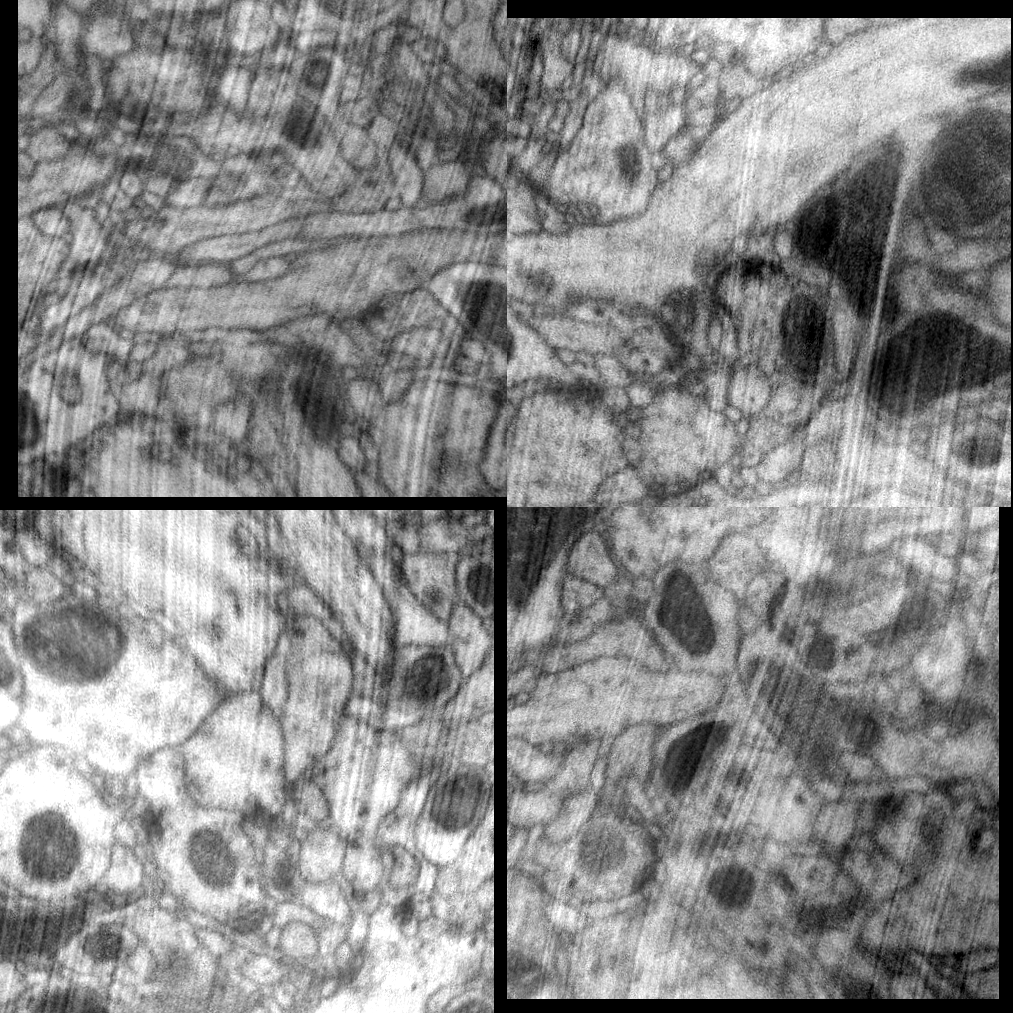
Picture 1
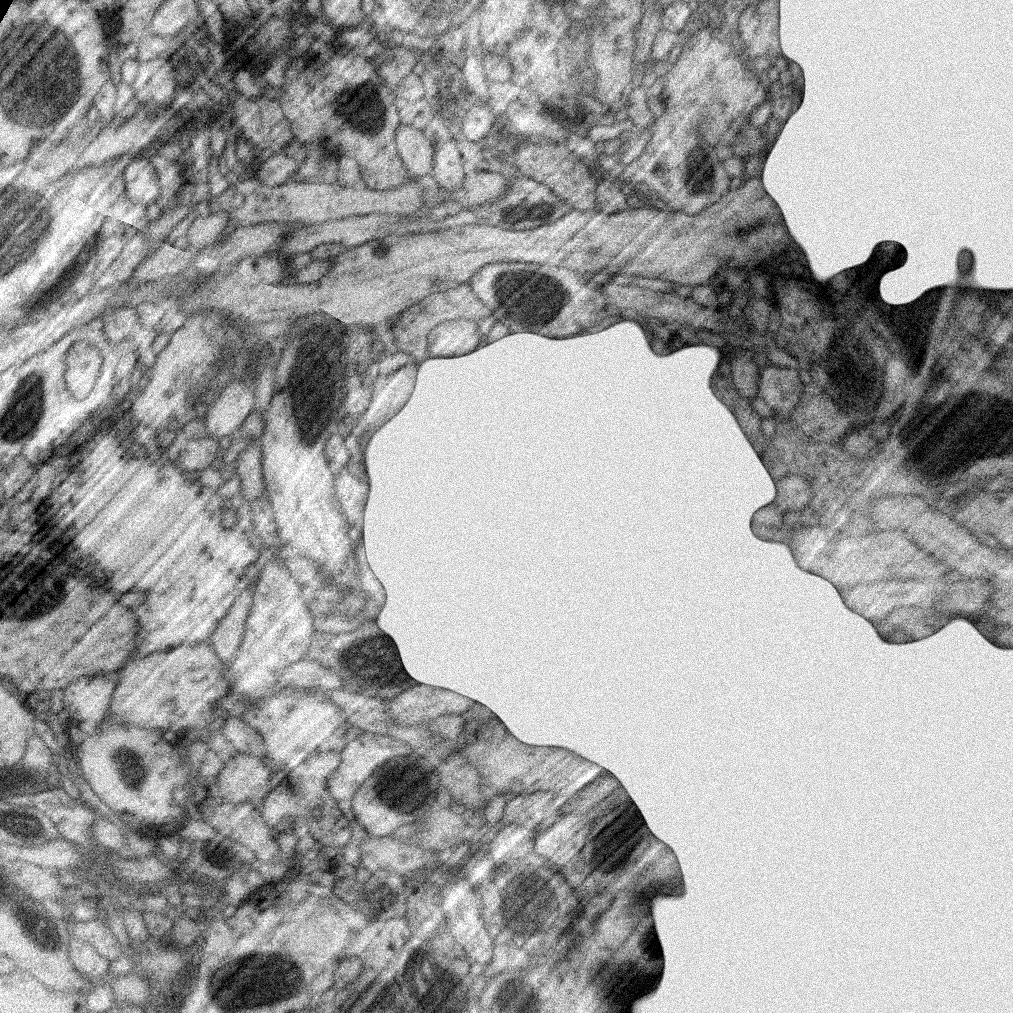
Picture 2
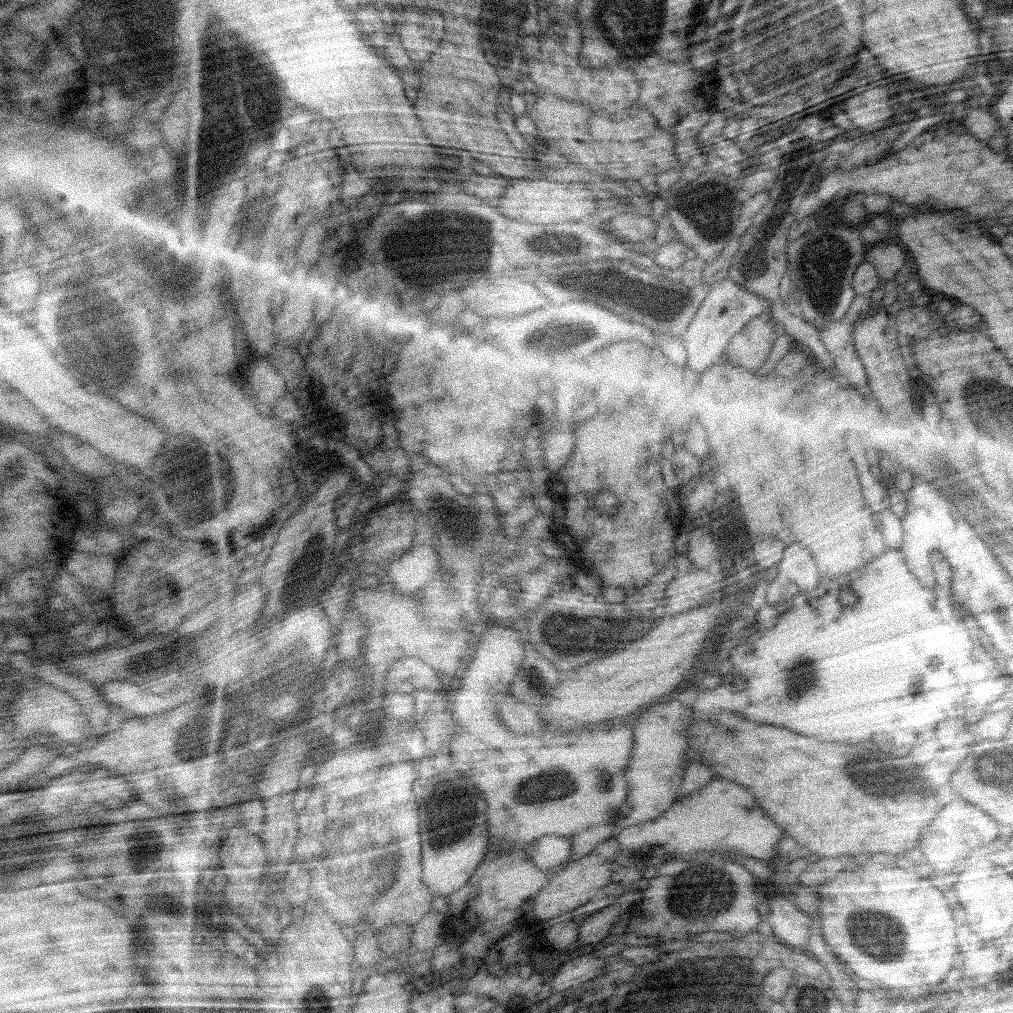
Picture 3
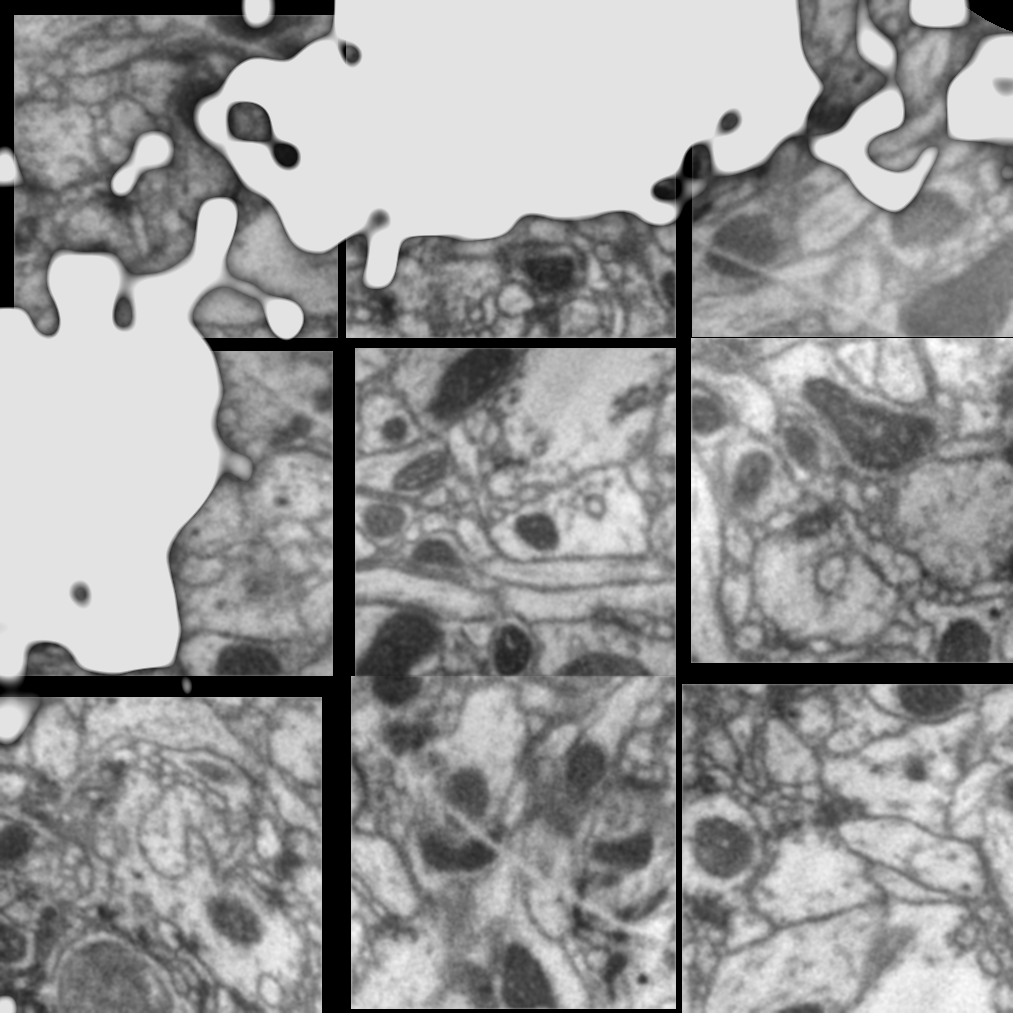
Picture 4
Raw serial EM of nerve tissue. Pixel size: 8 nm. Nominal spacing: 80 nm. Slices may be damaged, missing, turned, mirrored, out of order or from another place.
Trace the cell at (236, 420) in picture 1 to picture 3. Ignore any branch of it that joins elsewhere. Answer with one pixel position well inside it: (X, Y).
(799, 564)

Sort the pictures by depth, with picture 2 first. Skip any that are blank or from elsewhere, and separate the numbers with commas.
2, 1, 4, 3

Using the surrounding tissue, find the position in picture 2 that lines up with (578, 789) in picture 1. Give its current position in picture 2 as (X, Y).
(518, 836)

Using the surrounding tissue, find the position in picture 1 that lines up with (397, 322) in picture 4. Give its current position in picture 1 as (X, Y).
(75, 260)

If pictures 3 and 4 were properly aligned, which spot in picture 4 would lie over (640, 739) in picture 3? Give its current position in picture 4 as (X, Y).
(943, 845)

